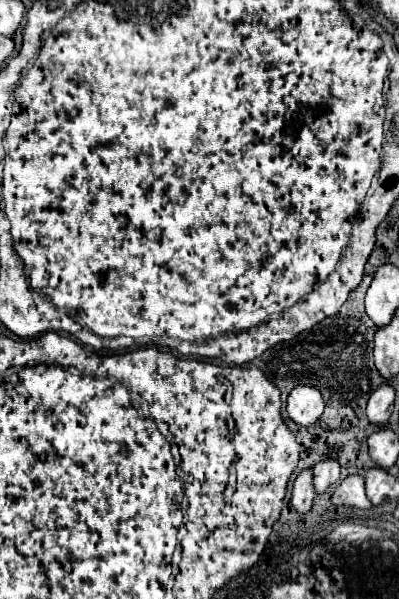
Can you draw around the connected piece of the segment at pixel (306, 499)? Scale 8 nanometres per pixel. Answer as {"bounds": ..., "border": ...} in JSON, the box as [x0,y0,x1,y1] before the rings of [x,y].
{"bounds":[292,470,314,516],"border":[[[304,470],[302,474],[298,474],[294,488],[292,488],[292,508],[304,516],[310,512],[314,502],[314,488],[312,488],[312,470]]]}

